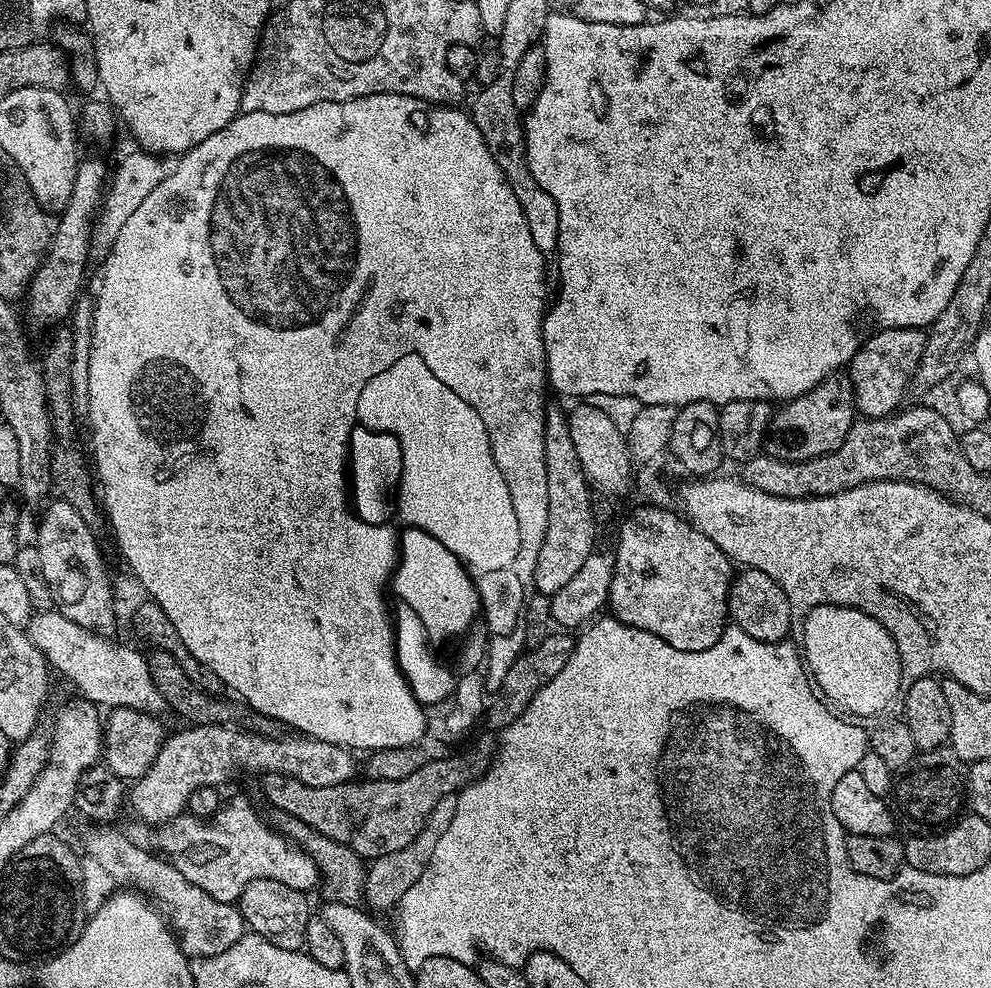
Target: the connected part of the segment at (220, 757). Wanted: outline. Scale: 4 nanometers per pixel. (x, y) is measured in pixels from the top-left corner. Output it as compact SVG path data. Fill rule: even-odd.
M198 724L185 729L185 732L165 739L150 770L131 785L130 808L132 804L133 814L151 826L162 825L181 815L194 790L202 786L224 786L243 768L259 774L277 772L306 786L338 786L349 783L357 775L357 753L353 749L315 740L312 736L288 734L292 736L280 740L276 736L260 736L223 724Z

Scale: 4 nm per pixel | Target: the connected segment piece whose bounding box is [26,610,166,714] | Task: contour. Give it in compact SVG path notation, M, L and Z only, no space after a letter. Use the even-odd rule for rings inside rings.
M36 610L29 618L26 631L30 642L68 680L76 683L81 697L105 709L138 708L145 712L160 714L166 705L154 678L148 669L145 653L111 644L103 635L83 628L55 610Z

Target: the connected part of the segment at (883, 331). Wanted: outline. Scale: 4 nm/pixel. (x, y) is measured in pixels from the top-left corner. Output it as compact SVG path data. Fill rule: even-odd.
M880 328L873 332L876 333L865 339L864 347L856 352L850 365L852 398L856 401L856 412L864 418L891 416L905 403L904 391L913 383L928 341L918 328Z

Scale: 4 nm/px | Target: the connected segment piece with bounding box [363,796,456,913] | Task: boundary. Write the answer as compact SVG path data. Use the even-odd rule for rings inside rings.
M456 796L442 798L442 802L438 802L438 806L434 806L430 818L418 834L418 838L414 838L414 842L410 842L410 846L402 846L402 850L398 850L394 854L380 856L367 865L363 899L366 904L368 900L367 907L369 909L380 913L386 911L387 908L392 910L397 907L403 895L406 894L406 890L410 890L410 886L414 886L414 882L421 878L434 850L440 847L442 834L446 834L450 821L454 818L455 809Z

